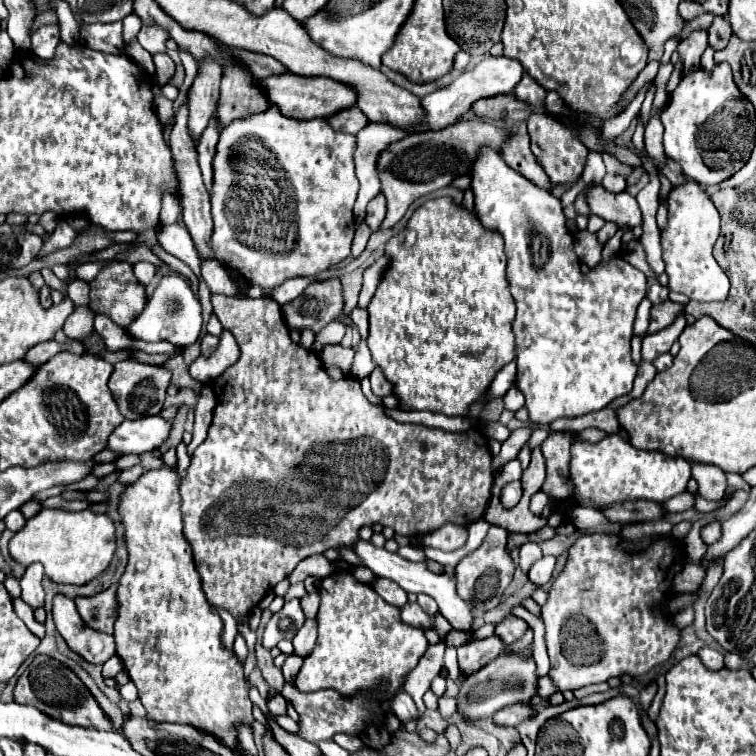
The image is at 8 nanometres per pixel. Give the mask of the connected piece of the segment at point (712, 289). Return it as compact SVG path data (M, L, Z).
M686 181L684 185L678 185L668 195L668 221L662 229L663 260L665 272L668 275L668 288L676 293L684 293L694 301L724 301L730 291L728 275L720 269L720 265L714 259L714 243L720 237L720 213L706 195L706 191L696 181Z

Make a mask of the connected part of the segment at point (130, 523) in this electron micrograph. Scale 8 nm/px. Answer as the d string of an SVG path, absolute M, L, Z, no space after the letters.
M164 465L162 469L148 471L138 481L124 485L118 515L124 525L128 565L118 589L120 613L114 625L116 655L122 659L130 679L136 683L148 719L160 723L188 723L206 733L214 733L226 745L234 745L234 723L252 725L252 701L248 699L242 665L234 653L220 645L224 627L222 619L202 595L200 577L192 561L192 549L182 535L178 475Z

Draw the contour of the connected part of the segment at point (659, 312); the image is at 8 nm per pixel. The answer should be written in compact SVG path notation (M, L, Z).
M664 301L662 305L654 305L652 313L650 313L650 327L648 333L656 333L660 329L666 329L670 323L674 323L674 319L684 311L684 305L680 303L672 303L672 301Z

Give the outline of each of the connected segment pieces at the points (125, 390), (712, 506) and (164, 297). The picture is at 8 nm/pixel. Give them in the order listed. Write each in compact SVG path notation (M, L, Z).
M128 359L128 361L114 365L114 373L108 381L108 387L124 419L140 419L140 417L158 415L162 411L168 381L170 381L170 371L154 367L154 365L142 365L142 363Z
M696 495L694 509L701 513L710 513L717 509L723 501L724 499L717 502L707 501L699 495Z
M170 275L160 281L154 295L150 297L146 309L142 315L138 315L138 321L134 325L126 327L126 331L144 341L170 341L174 345L185 348L200 339L202 333L202 315L200 315L200 303L194 297L190 285L182 275Z

